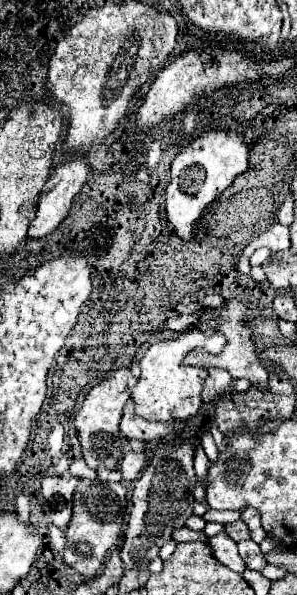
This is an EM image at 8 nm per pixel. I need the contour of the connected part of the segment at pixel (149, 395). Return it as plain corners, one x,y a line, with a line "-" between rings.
202,331
182,333
176,339
164,339
154,343
140,359
142,375
138,383
130,389
130,397
136,405
136,413
148,421
186,421
198,413
202,399
202,383
206,379
206,369
202,367
184,367
182,359
192,349
206,349
208,353
220,353
226,345
226,337
222,333
204,335

